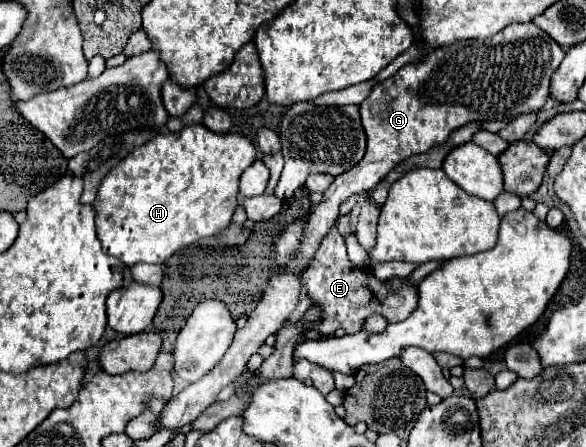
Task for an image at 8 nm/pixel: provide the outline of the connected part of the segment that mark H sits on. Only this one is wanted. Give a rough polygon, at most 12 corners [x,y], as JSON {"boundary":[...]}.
{"boundary":[[202,124],[132,150],[92,202],[102,250],[162,264],[222,232],[238,134]]}

